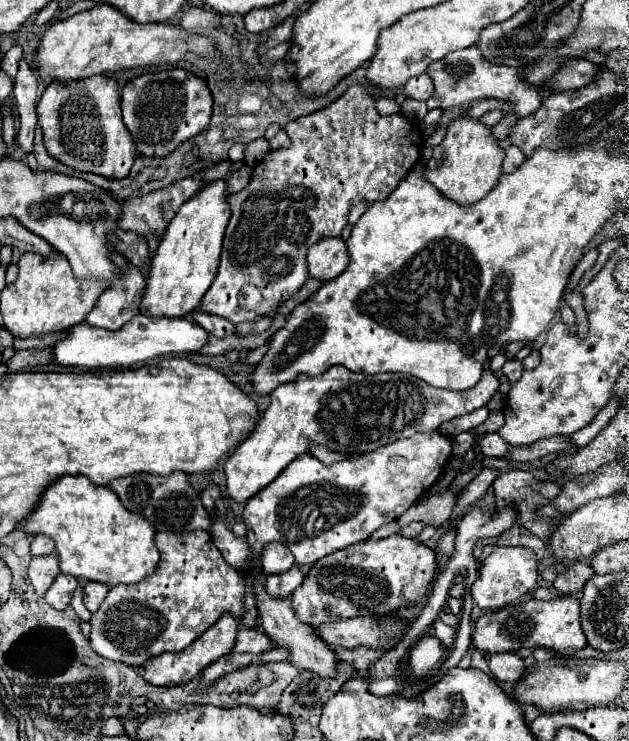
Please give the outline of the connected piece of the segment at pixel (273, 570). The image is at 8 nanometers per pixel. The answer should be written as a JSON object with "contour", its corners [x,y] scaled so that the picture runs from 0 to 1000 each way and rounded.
{"contour":[[[426,734],[420,740],[417,764],[420,764],[420,775],[448,775],[467,764],[467,750],[448,734]]]}

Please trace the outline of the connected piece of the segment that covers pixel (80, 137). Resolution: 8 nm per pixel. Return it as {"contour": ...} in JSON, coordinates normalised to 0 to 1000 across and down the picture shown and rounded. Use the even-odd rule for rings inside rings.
{"contour":[[[159,100],[159,103],[143,103],[130,108],[83,108],[64,138],[60,138],[60,167],[67,170],[70,178],[70,194],[79,205],[79,211],[92,213],[99,221],[114,224],[118,229],[130,232],[149,232],[162,235],[169,240],[197,240],[203,238],[213,213],[216,213],[216,200],[207,186],[203,173],[194,167],[194,154],[191,154],[191,119],[184,108]]]}

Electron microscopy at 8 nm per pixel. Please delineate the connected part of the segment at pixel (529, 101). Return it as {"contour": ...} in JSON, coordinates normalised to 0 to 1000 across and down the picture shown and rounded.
{"contour":[[[747,62],[741,67],[728,67],[719,70],[715,76],[706,76],[703,81],[693,81],[690,86],[684,86],[684,92],[677,94],[677,100],[690,108],[690,124],[680,132],[680,148],[690,146],[734,146],[734,143],[747,143],[757,135],[769,135],[769,132],[789,132],[789,135],[811,135],[820,143],[820,157],[833,159],[843,157],[855,148],[859,130],[852,121],[839,119],[833,113],[833,108],[827,108],[824,94],[811,92],[811,89],[795,89],[795,86],[776,86],[776,81],[766,76],[766,70],[760,70],[760,62]]]}

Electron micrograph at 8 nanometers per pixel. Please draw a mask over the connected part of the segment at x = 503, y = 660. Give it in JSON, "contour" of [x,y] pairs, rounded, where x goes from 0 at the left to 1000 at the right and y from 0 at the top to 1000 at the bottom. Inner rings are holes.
{"contour":[[[782,883],[779,907],[792,920],[820,920],[833,910],[833,891],[820,883]]]}

